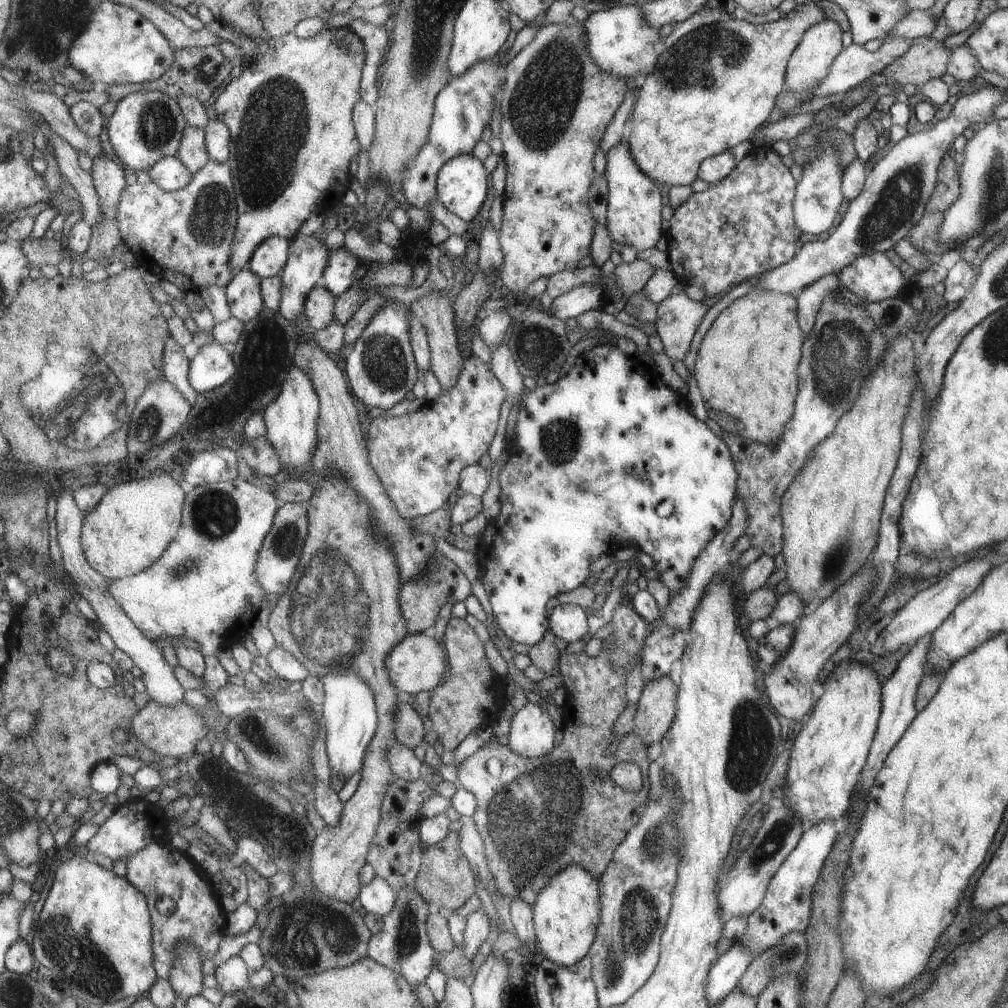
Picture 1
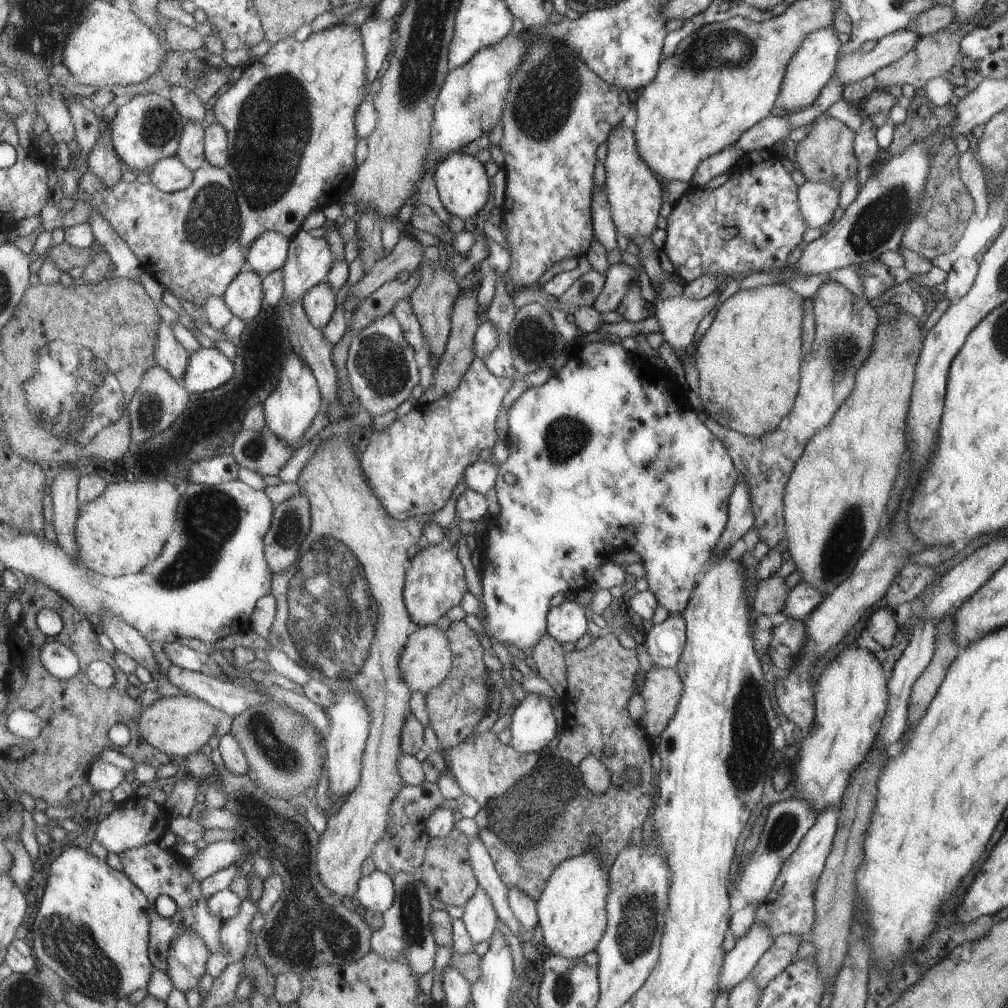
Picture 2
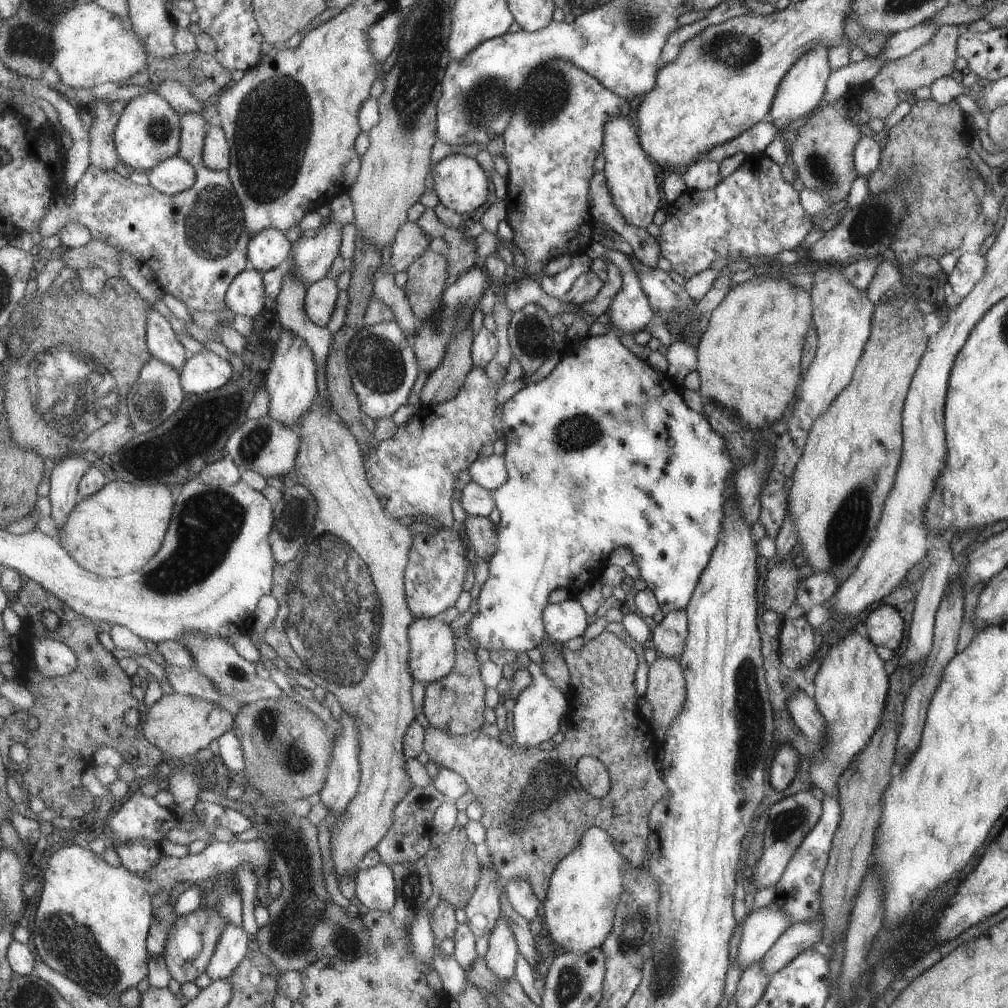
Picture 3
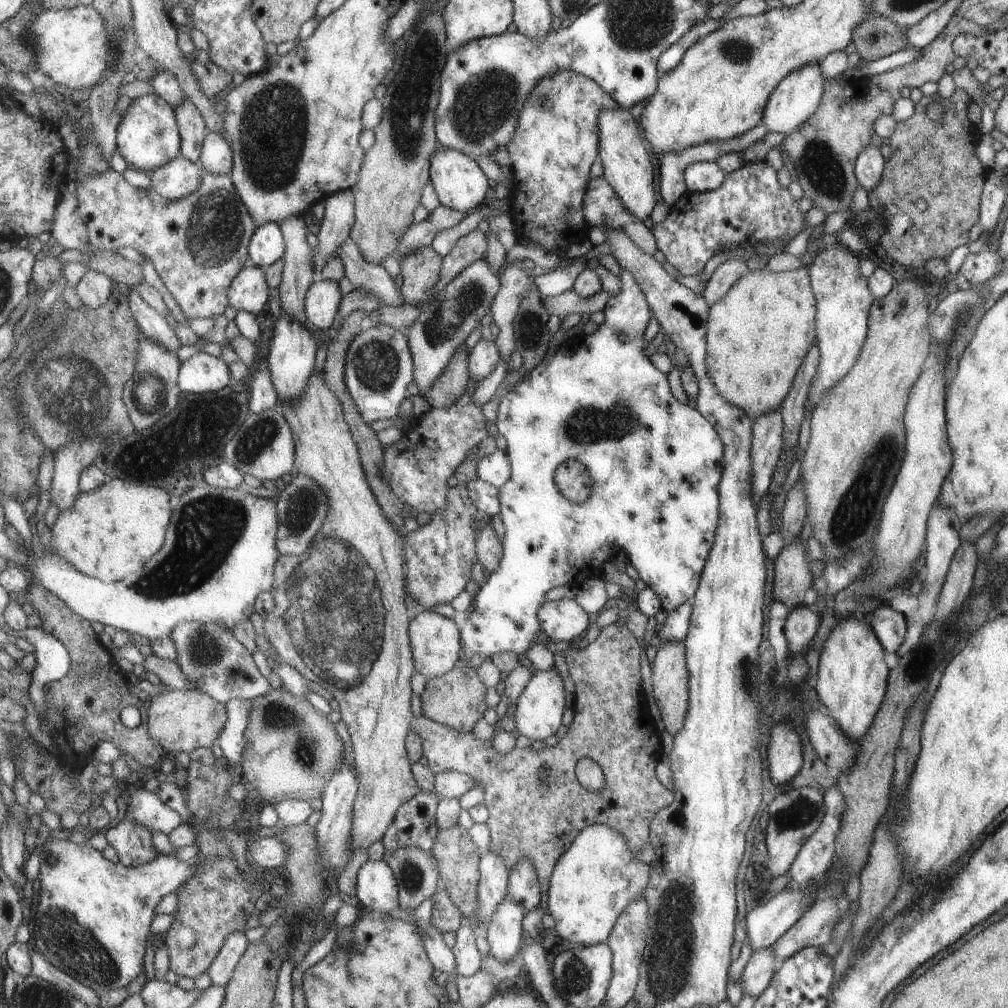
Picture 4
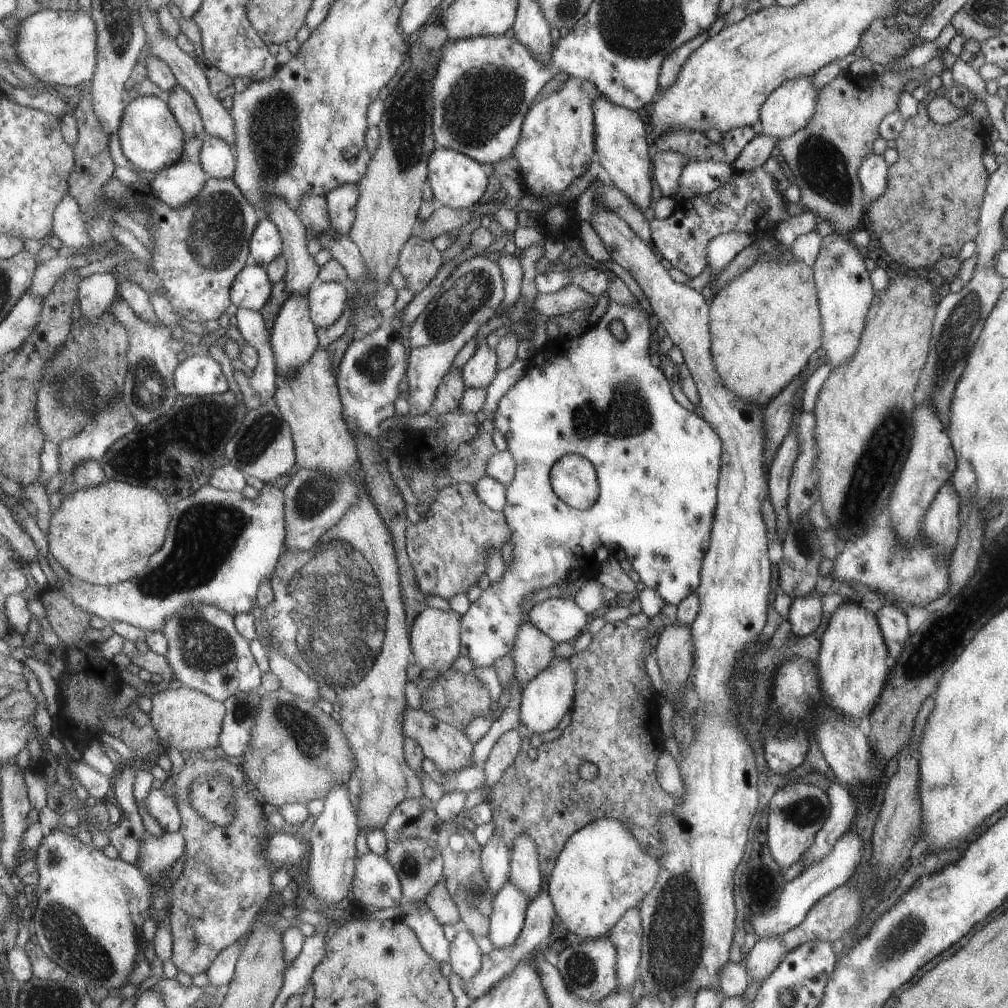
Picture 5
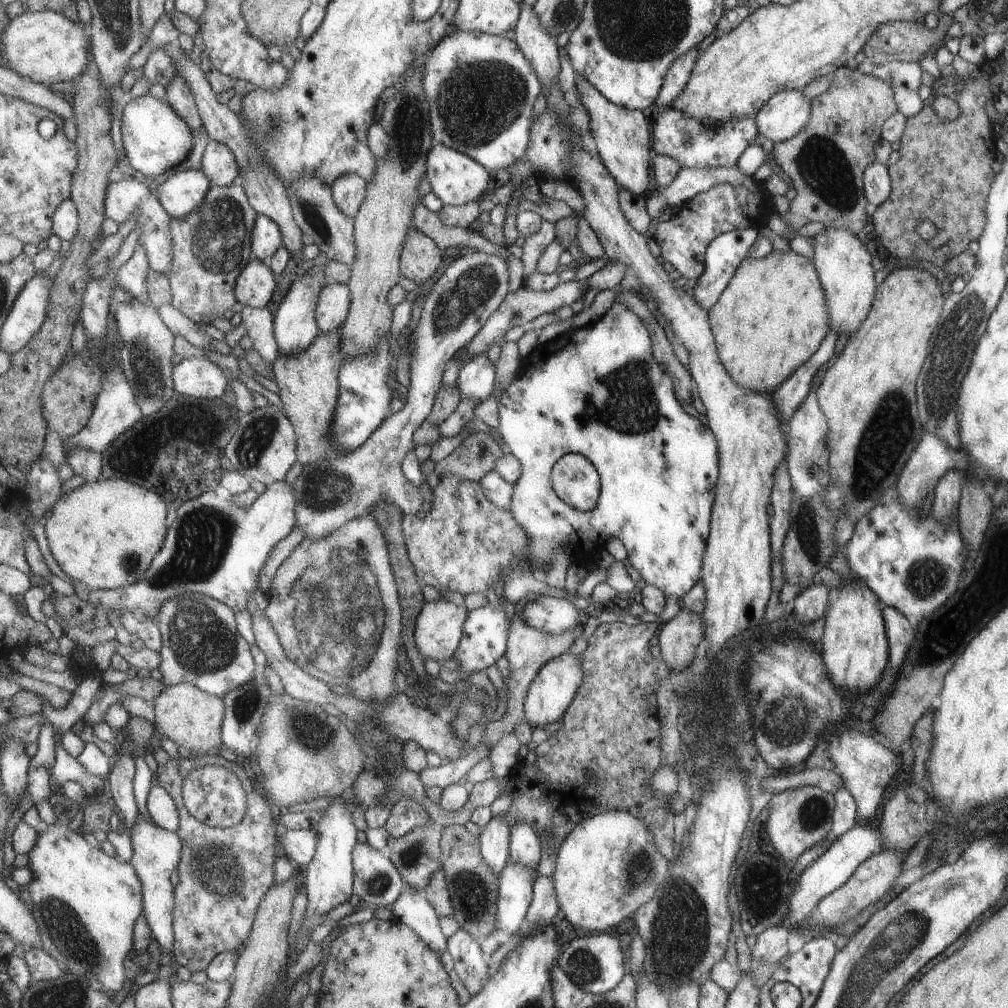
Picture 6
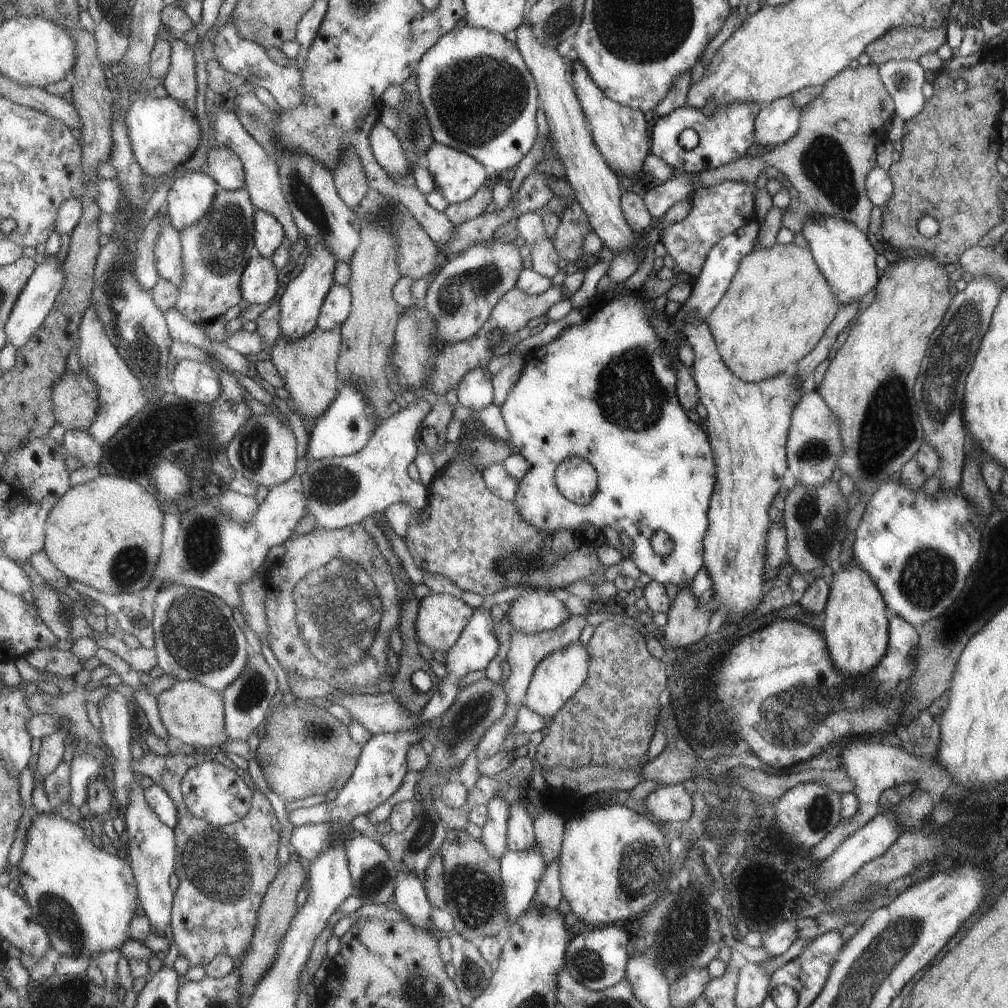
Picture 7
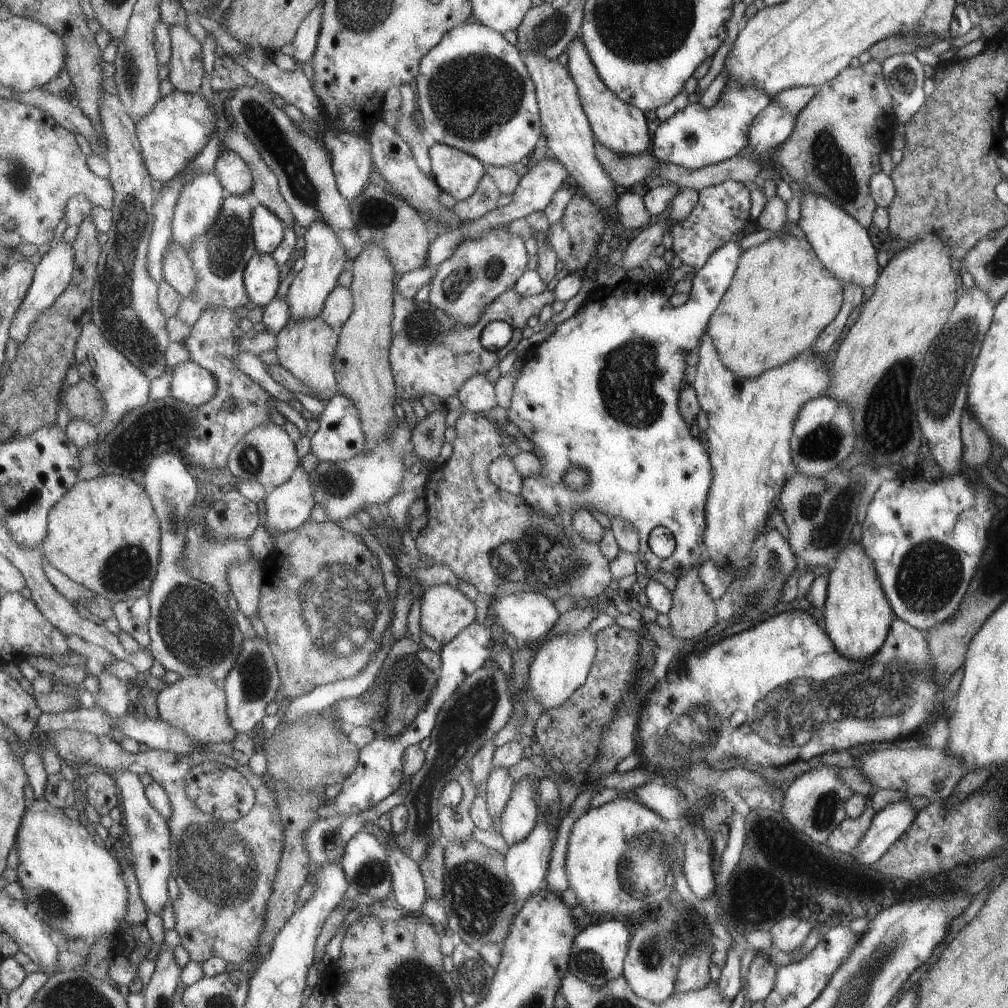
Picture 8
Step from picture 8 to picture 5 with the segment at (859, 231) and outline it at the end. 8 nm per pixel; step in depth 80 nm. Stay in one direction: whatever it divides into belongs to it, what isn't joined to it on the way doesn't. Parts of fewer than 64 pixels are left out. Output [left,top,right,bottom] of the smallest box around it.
[813,231,875,369]

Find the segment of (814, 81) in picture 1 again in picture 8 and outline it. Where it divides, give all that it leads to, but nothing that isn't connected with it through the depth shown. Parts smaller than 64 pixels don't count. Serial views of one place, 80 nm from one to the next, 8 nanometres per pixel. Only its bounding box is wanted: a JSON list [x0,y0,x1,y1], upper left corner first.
[747,102,796,151]

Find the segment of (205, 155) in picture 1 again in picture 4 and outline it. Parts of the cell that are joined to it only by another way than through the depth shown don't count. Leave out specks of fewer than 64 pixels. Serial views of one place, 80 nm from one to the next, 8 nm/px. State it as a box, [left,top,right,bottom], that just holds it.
[175,97,212,163]

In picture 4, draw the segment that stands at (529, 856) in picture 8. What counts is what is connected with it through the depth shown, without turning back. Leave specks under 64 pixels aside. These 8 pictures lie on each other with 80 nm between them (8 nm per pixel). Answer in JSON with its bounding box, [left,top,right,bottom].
[487,894,525,961]

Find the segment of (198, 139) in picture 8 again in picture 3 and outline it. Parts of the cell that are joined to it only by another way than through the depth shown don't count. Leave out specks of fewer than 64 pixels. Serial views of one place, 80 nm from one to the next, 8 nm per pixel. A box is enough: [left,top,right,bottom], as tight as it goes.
[115,91,182,172]

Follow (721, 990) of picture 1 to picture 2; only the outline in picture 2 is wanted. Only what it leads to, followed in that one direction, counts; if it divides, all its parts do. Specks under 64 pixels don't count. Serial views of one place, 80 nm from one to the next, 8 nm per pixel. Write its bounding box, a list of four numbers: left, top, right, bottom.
[720,923,772,990]

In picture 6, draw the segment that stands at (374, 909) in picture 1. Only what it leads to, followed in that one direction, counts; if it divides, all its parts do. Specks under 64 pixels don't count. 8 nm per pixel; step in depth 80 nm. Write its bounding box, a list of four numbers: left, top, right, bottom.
[353,840,407,909]

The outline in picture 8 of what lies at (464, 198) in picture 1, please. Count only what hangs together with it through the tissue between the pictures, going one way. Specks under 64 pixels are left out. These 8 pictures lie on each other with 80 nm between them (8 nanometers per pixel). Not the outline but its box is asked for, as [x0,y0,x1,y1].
[430,141,486,201]

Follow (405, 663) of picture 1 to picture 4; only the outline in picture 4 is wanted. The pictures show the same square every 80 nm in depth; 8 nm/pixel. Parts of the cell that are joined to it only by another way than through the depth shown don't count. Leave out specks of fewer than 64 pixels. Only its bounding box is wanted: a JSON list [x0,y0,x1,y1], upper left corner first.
[410,609,462,679]

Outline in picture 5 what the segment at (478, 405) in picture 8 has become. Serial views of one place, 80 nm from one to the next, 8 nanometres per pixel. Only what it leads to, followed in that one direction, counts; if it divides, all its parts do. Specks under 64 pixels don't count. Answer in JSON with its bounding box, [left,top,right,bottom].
[462,343,498,389]

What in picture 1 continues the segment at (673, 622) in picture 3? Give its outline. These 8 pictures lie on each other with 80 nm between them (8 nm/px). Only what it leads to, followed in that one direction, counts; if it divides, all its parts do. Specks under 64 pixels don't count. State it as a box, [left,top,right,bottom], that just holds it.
[642,625,687,685]

